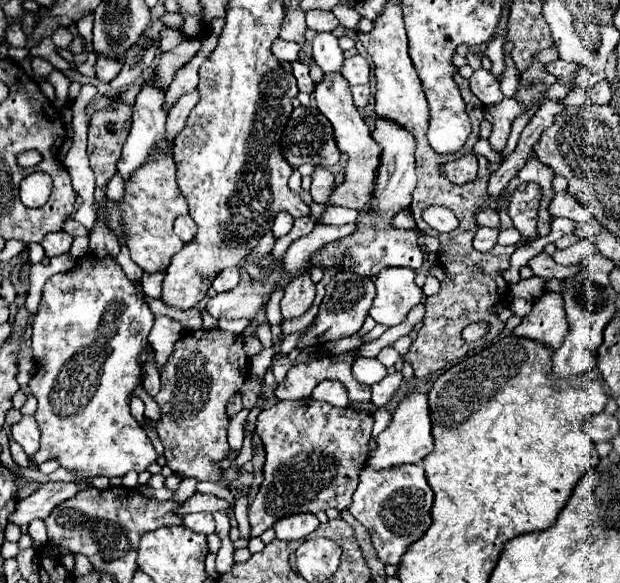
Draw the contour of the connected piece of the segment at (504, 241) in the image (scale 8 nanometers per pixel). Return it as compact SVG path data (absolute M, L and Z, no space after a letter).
M513 228L502 230L499 233L498 244L502 246L515 245L521 239L520 232Z

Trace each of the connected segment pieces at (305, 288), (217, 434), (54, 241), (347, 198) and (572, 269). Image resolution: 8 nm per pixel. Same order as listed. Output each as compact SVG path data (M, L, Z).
M308 273L296 277L294 281L290 281L284 289L284 297L280 301L280 311L284 319L292 319L292 317L300 317L304 315L316 295L316 287L310 279Z
M198 329L186 333L182 339L176 341L172 355L168 357L168 363L162 367L162 389L154 397L154 401L160 405L162 419L156 423L158 435L164 443L164 457L166 465L180 475L182 479L194 477L198 481L212 481L222 487L228 487L224 483L224 469L218 465L212 465L216 461L222 461L230 453L230 445L226 441L226 429L228 429L228 415L226 415L226 403L228 399L244 385L248 377L248 357L244 353L244 339L240 335L222 331L222 329Z
M60 231L60 233L56 233L56 235L46 235L40 245L44 247L44 255L46 255L48 259L52 259L52 257L56 257L56 255L64 255L64 253L70 251L70 247L72 247L72 237Z
M338 73L336 77L324 77L322 83L316 85L314 91L316 97L316 105L318 109L328 117L328 121L334 127L334 139L336 145L342 153L348 155L348 167L346 167L346 179L338 185L338 189L334 191L331 202L310 204L310 219L315 224L318 219L332 203L342 205L342 207L352 207L352 209L360 209L370 201L370 191L372 191L372 179L376 179L376 165L380 163L380 147L376 145L376 141L372 141L372 135L368 131L368 125L364 123L364 119L360 117L356 105L352 103L352 93L350 93L350 85L348 81L344 81L344 77Z
M540 253L540 255L532 257L532 259L528 261L528 267L532 269L534 275L544 277L544 279L552 279L552 277L556 277L556 279L562 279L562 281L564 281L564 279L574 277L574 275L578 273L578 267L576 267L576 265L570 265L570 267L556 265L554 259L552 259L550 255L546 255L546 253Z

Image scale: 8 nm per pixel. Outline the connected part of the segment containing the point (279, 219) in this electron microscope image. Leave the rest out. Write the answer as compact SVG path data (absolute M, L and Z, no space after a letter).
M286 211L278 213L278 215L276 215L276 219L274 219L274 227L272 227L274 237L282 237L282 235L290 233L292 225L294 225L294 217L292 217L290 213L286 213Z

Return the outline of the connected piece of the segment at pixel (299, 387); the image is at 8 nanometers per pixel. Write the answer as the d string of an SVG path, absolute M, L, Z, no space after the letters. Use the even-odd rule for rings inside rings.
M352 351L342 353L342 355L330 355L330 357L320 357L314 359L306 365L296 365L288 371L286 381L276 387L276 397L282 399L308 399L312 389L330 379L338 381L346 387L350 401L370 401L370 387L364 383L358 383L352 377L352 361L354 355Z

